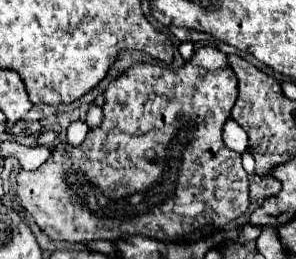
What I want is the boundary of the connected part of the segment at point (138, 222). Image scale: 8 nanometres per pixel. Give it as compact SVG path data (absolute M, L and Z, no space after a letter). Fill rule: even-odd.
M204 45L204 47L196 49L194 55L178 69L150 65L150 63L134 63L106 87L104 107L102 107L104 109L104 121L102 121L100 127L88 131L82 145L70 145L70 143L62 141L52 149L52 157L42 167L38 167L36 171L20 171L18 173L16 193L20 197L20 203L34 217L38 227L50 239L76 243L76 241L98 241L98 239L116 241L116 239L126 237L126 235L144 235L144 237L152 237L152 239L158 239L158 241L164 241L164 243L182 243L182 241L194 243L194 241L202 239L206 231L222 229L228 221L238 219L248 209L248 203L250 203L250 199L248 199L248 173L242 167L240 153L230 151L222 141L222 125L230 117L230 109L232 109L234 103L236 103L236 75L232 75L232 69L228 69L226 55L220 49L216 49L214 45ZM194 201L204 201L204 203L208 203L210 209L202 215L196 215L196 217L176 215L176 207L184 207L184 205L190 205Z

